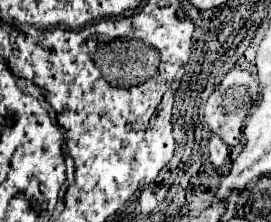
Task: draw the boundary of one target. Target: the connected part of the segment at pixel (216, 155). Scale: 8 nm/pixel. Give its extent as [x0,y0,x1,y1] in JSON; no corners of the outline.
[209,136,229,166]

